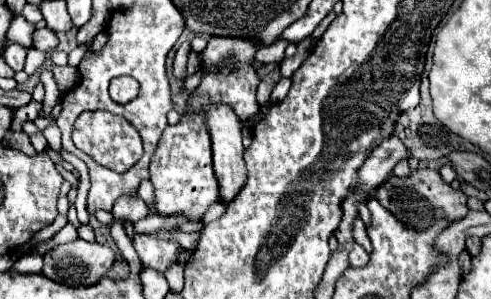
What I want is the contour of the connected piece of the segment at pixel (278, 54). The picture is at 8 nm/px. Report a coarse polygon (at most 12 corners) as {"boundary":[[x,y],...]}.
{"boundary":[[284,39],[256,53],[256,61],[272,63],[284,59],[290,43]]}

